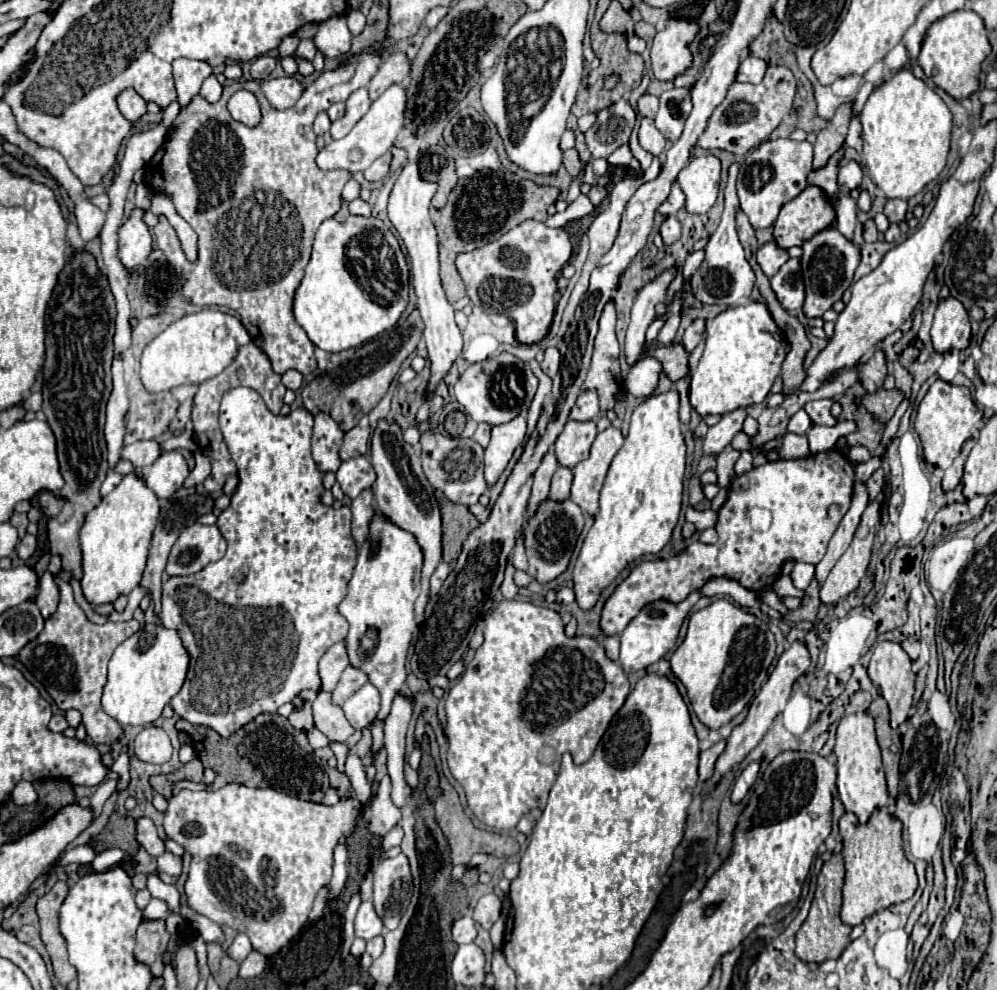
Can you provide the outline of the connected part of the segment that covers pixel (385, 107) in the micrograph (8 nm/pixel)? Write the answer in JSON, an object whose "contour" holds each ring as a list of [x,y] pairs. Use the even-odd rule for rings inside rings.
{"contour":[[[391,85],[379,99],[375,99],[369,107],[369,111],[359,119],[359,123],[339,141],[333,141],[325,145],[317,155],[317,165],[321,169],[345,169],[349,173],[365,171],[377,157],[387,153],[397,133],[405,125],[405,109],[407,109],[407,91],[403,85]]]}

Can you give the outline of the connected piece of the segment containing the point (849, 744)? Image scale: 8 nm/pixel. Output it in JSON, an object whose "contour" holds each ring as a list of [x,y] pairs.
{"contour":[[[853,713],[839,721],[837,739],[833,753],[837,757],[837,789],[839,799],[843,801],[845,809],[855,813],[859,823],[867,823],[869,815],[875,809],[881,809],[894,802],[887,793],[887,783],[881,753],[875,732],[875,722],[869,713]]]}

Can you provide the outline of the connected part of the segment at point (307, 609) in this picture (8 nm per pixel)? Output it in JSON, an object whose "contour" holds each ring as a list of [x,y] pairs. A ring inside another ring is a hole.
{"contour":[[[235,387],[229,389],[223,395],[221,401],[221,411],[219,411],[219,425],[225,437],[225,443],[229,447],[229,453],[237,465],[237,477],[239,477],[239,485],[237,491],[231,497],[231,505],[221,511],[221,515],[217,517],[217,527],[221,531],[221,535],[227,541],[227,553],[223,559],[209,563],[203,571],[189,575],[189,577],[169,577],[167,583],[163,583],[163,611],[161,611],[161,623],[169,629],[175,629],[183,643],[185,649],[191,655],[191,663],[189,663],[189,673],[185,679],[183,689],[171,699],[171,707],[173,711],[195,725],[207,725],[213,731],[217,731],[221,737],[229,737],[233,735],[237,729],[241,729],[243,725],[247,725],[251,719],[255,719],[261,713],[275,713],[283,703],[289,703],[295,695],[299,695],[299,691],[303,689],[313,689],[319,691],[319,675],[317,675],[317,663],[321,659],[321,655],[333,645],[345,639],[349,623],[345,623],[345,617],[337,611],[337,605],[341,603],[341,599],[345,597],[347,591],[347,583],[353,575],[353,567],[357,563],[357,547],[355,541],[351,537],[351,513],[349,509],[333,509],[321,503],[321,495],[325,491],[323,487],[323,471],[315,465],[313,457],[311,457],[311,431],[313,431],[313,415],[305,409],[293,409],[289,415],[273,415],[267,407],[265,401],[261,399],[261,395],[249,387]]]}

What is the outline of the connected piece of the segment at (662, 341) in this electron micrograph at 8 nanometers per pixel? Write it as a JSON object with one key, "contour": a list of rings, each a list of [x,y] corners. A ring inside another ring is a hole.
{"contour":[[[675,301],[673,303],[673,315],[667,319],[667,323],[663,325],[663,329],[659,331],[659,337],[657,337],[657,343],[661,347],[669,347],[673,343],[673,339],[677,337],[677,329],[679,329],[679,321],[681,321],[679,311],[681,311],[681,305],[679,305],[679,301]]]}

